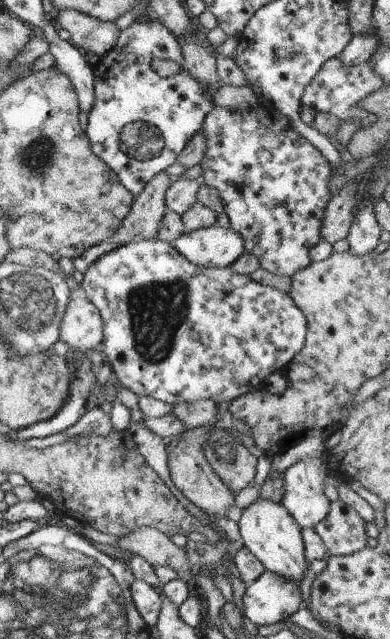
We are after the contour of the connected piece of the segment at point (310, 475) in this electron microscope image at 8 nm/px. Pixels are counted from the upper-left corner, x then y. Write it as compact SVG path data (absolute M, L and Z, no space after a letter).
M311 456L299 458L295 464L290 465L281 473L283 478L283 498L279 503L289 512L289 516L294 518L299 529L315 528L329 512L330 502L323 492L325 474L325 465L321 459L311 458Z

